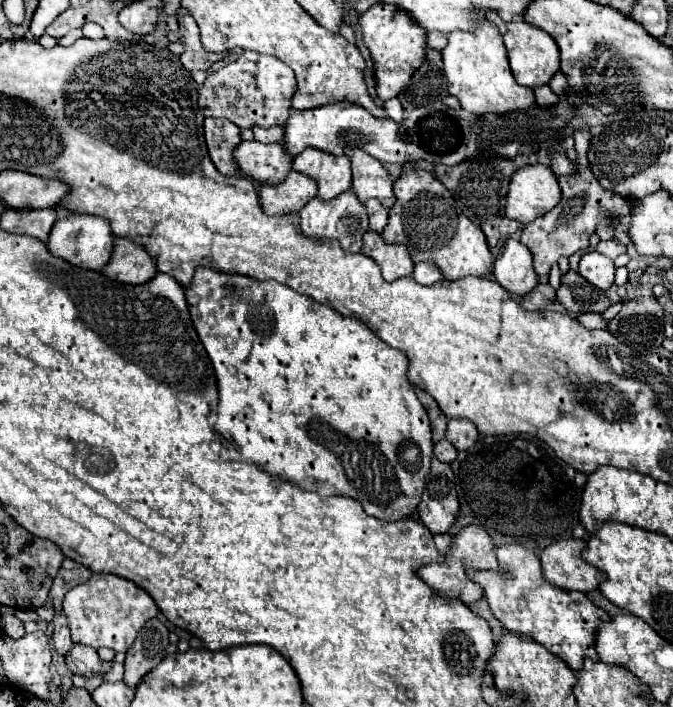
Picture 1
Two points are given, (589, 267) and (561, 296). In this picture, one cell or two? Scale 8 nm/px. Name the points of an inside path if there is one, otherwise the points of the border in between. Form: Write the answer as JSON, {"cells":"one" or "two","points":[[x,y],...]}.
{"cells":"two","points":[[577,272],[580,273],[588,282],[590,282],[590,284],[596,286],[596,288],[606,291]]}

